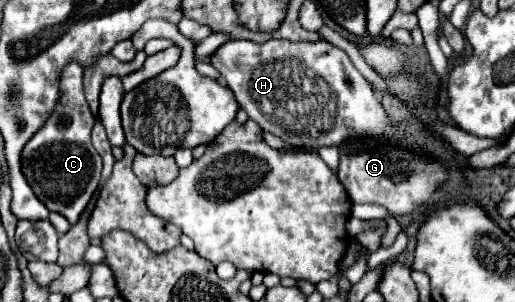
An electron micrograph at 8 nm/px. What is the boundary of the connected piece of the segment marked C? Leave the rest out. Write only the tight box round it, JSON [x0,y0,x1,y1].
[22,62,102,224]

